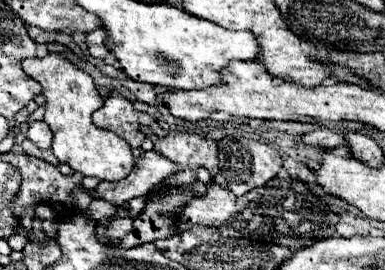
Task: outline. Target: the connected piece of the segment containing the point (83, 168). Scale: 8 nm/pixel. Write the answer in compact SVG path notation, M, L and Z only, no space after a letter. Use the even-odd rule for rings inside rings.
M48 52L44 58L24 58L20 66L42 86L42 94L46 96L44 122L54 132L52 152L60 162L84 176L96 176L100 180L122 180L130 174L134 168L134 154L128 142L110 130L94 128L92 114L104 104L104 98L98 94L90 74L56 52Z

